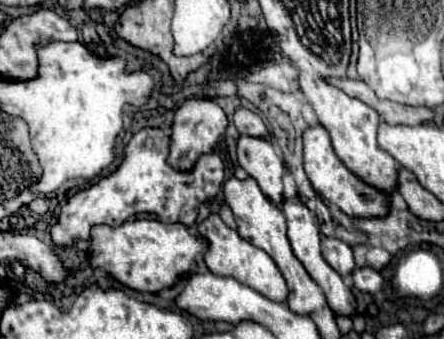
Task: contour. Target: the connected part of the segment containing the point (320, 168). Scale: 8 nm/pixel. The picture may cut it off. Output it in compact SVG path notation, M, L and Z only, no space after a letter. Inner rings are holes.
M317 124L317 126L309 126L303 132L303 156L305 156L305 172L307 178L311 180L313 188L323 194L331 204L335 204L339 210L343 210L347 216L385 216L387 214L387 206L383 204L387 194L367 186L365 182L361 182L355 174L351 174L345 164L335 156L333 146L331 146L331 138L329 132Z

